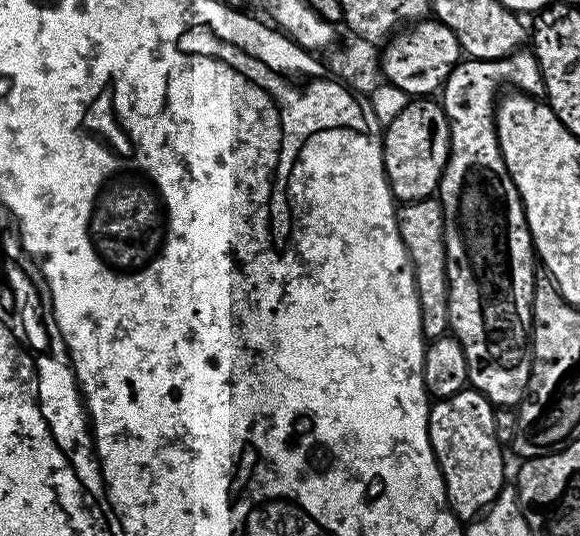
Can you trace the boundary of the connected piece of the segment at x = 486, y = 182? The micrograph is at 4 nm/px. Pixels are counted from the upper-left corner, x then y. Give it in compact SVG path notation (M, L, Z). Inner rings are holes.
M519 51L517 53L509 53L507 57L501 57L495 61L475 61L473 59L463 59L452 71L452 75L448 79L450 85L450 93L446 93L440 97L442 109L448 115L448 127L450 128L450 158L442 172L442 183L440 186L440 200L442 210L444 211L444 255L446 256L446 270L448 271L448 315L450 316L449 332L460 343L460 347L464 347L464 359L468 359L468 385L471 389L477 389L486 398L491 401L496 395L502 393L514 393L518 391L522 397L526 396L526 388L530 382L530 358L532 356L532 330L530 328L530 320L532 319L532 295L534 294L534 278L536 276L536 254L534 244L530 238L528 231L528 223L526 222L526 212L522 206L520 195L516 191L516 183L512 183L512 175L508 171L508 167L502 158L500 151L500 143L498 142L498 132L494 126L496 110L494 110L494 100L498 97L498 88L501 85L515 85L518 89L523 89L526 93L538 99L545 98L546 88L544 87L544 79L542 72L538 66L538 61L534 58L533 52Z

